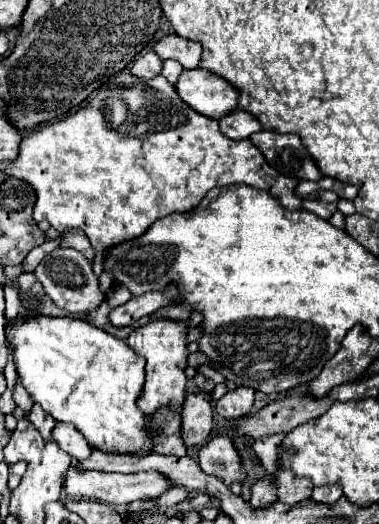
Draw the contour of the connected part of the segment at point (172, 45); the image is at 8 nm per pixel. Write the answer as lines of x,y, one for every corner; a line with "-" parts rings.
164,35
160,41
152,45
156,55
160,59
174,59
178,61
184,69
194,69
200,63
200,53
202,47
194,41
182,39
178,35

